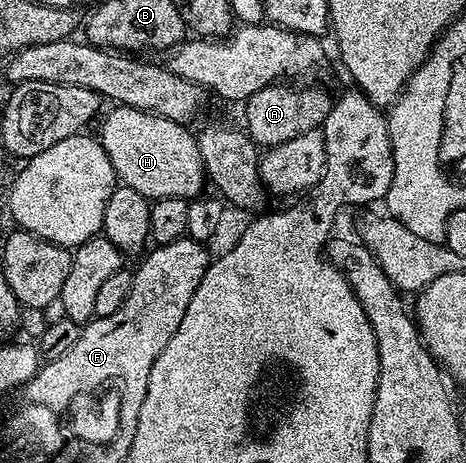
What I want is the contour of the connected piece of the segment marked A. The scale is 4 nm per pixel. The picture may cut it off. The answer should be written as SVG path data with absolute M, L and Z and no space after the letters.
M286 85L265 87L244 100L244 107L246 107L244 130L259 148L278 147L282 143L292 141L292 137L319 130L330 112L332 95L329 95L324 88L282 86Z

